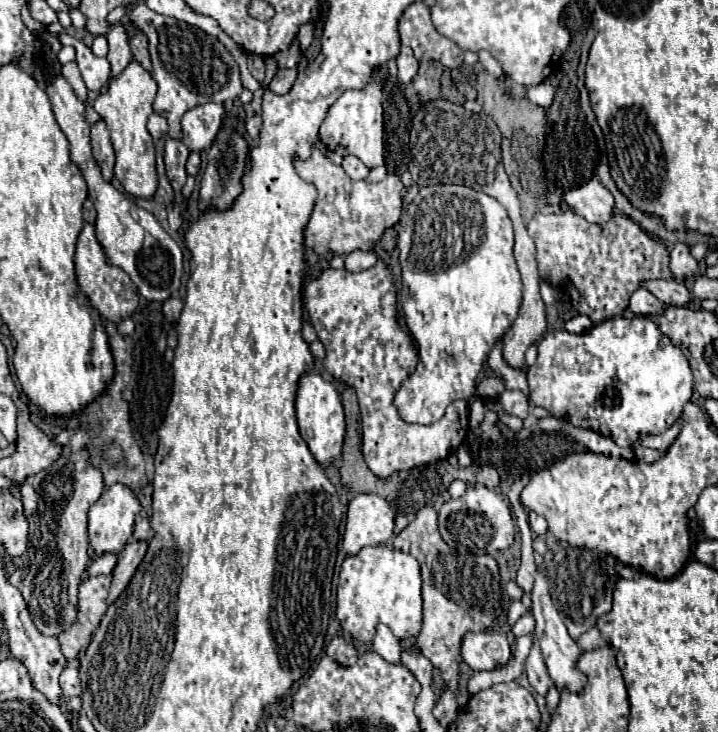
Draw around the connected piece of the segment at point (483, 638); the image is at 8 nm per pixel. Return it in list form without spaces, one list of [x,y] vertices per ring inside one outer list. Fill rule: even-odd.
[[[517,600],[509,608],[505,624],[501,628],[497,628],[495,632],[467,632],[461,642],[463,662],[475,672],[495,670],[495,668],[505,666],[511,656],[507,632],[523,614],[525,614],[525,608],[523,608],[521,600]]]

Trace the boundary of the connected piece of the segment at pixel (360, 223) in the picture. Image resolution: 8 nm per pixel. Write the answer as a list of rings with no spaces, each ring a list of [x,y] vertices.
[[[313,148],[309,160],[305,162],[295,160],[295,168],[297,174],[303,176],[303,180],[311,182],[319,192],[315,210],[305,228],[305,246],[309,250],[317,254],[321,252],[349,254],[353,250],[369,250],[381,238],[385,228],[391,228],[399,222],[401,208],[403,208],[401,176],[387,174],[385,180],[375,184],[367,180],[355,182],[347,178],[341,166],[333,164],[325,154],[321,154],[319,148]]]

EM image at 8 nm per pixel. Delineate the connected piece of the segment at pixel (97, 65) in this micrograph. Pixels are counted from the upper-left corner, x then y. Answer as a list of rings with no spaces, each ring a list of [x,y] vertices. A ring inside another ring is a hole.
[[[60,33],[58,39],[63,45],[75,48],[77,55],[77,66],[81,70],[81,76],[91,92],[99,92],[111,76],[111,64],[107,58],[97,58],[95,54],[82,41],[73,38],[67,33]]]

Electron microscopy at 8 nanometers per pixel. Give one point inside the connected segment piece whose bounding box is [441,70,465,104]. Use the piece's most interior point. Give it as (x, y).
(448, 91)

